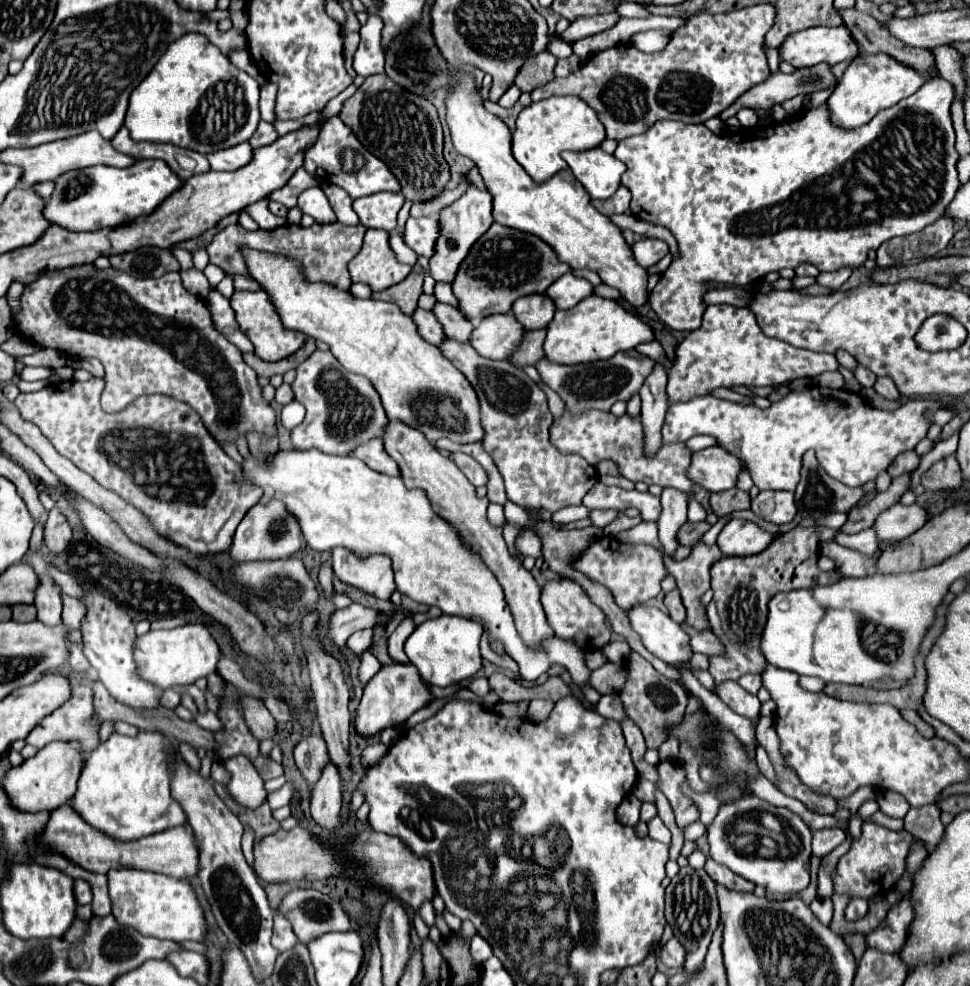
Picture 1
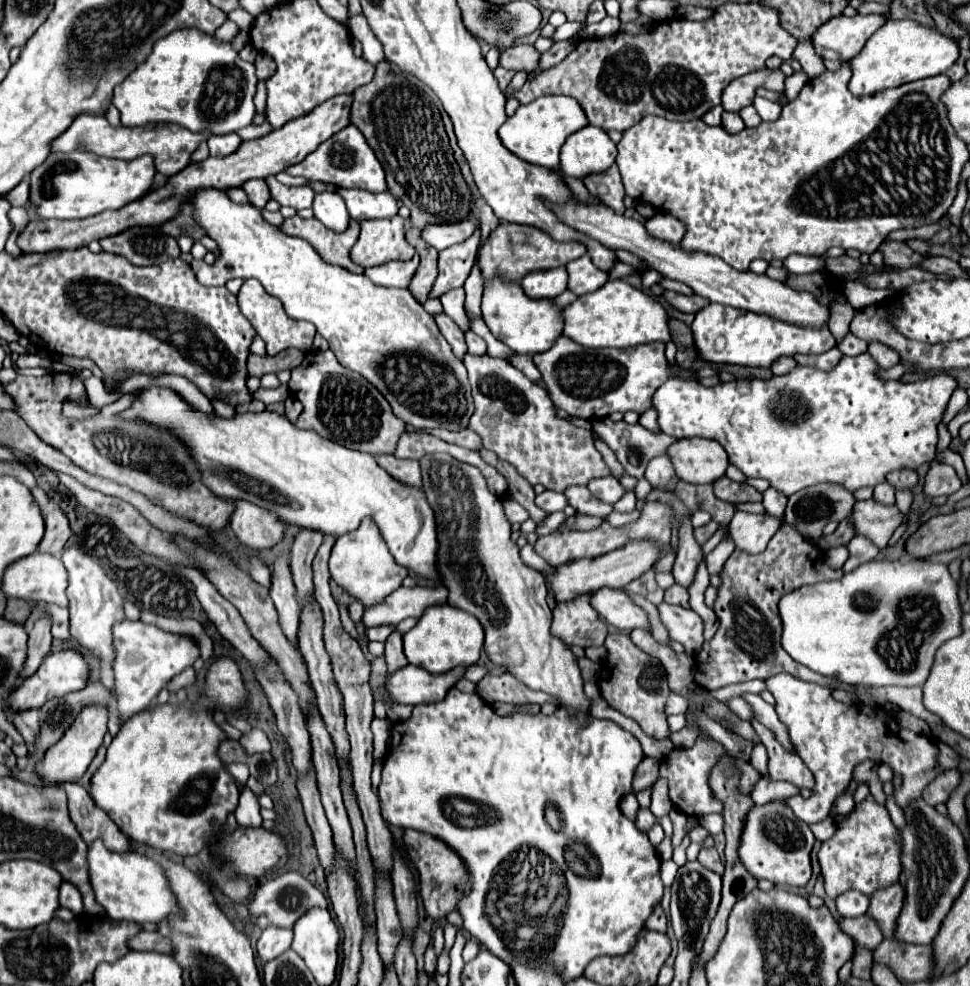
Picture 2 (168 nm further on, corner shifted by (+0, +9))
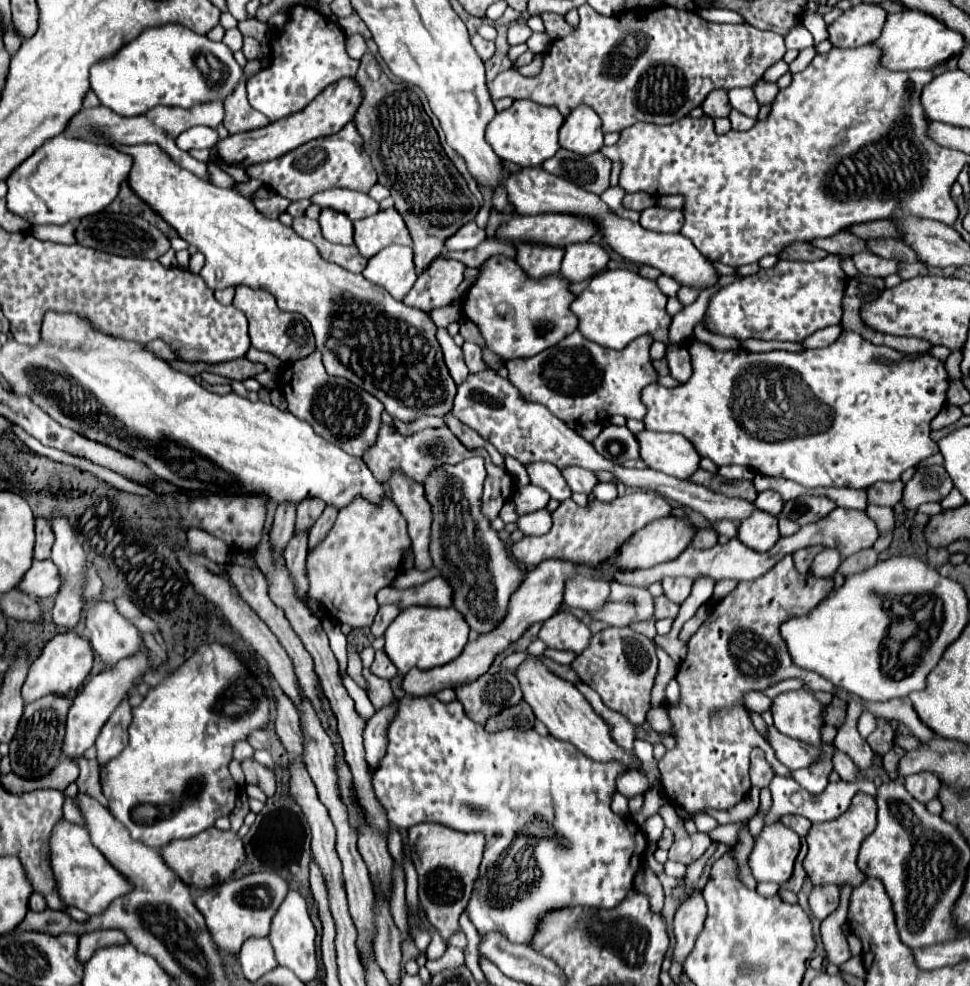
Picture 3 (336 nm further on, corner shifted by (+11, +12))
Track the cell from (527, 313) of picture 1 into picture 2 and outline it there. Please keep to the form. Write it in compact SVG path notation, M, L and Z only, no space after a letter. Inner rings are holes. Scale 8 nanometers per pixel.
M565 267L529 273L521 281L521 287L523 287L525 295L531 299L555 299L557 295L561 295L567 289Z

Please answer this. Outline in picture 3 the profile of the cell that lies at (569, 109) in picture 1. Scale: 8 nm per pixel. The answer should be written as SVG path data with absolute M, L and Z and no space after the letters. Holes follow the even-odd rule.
M516 100L508 110L502 110L488 124L488 144L498 158L514 162L518 166L540 166L546 158L552 158L558 150L558 130L564 116L556 108L538 106L532 100Z

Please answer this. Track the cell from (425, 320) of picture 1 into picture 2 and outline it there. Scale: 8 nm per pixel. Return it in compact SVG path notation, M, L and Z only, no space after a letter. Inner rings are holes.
M435 313L433 319L435 319L437 327L441 329L441 335L443 335L443 337L447 339L447 343L451 345L453 353L455 353L459 359L463 359L463 355L467 353L467 345L465 345L463 331L457 327L457 323L455 323L449 315L445 315L445 313Z

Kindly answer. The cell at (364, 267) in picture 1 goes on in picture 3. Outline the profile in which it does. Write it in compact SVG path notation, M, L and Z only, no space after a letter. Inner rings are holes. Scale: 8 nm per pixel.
M396 208L378 210L378 214L354 222L356 248L364 258L372 258L390 244L412 244L410 232Z

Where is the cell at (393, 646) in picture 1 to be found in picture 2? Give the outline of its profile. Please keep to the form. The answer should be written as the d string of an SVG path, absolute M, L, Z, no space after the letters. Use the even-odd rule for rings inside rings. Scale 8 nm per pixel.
M397 629L385 641L385 659L389 665L389 673L407 665L407 657L403 653L403 633Z

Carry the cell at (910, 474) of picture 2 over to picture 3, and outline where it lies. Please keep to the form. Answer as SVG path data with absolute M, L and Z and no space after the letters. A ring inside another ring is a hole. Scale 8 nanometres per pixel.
M896 480L896 482L876 482L866 492L868 492L868 502L874 502L874 506L892 508L896 502L902 500L902 490L904 490L904 482Z

